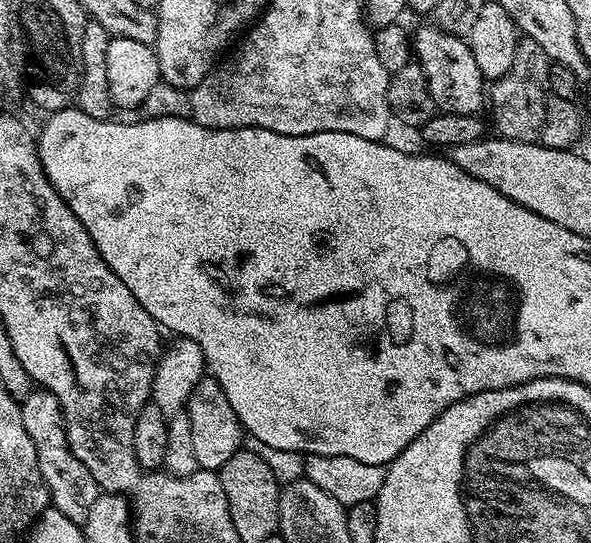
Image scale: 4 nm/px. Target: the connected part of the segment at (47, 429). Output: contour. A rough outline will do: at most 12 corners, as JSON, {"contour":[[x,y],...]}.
{"contour":[[50,390],[19,402],[51,508],[83,526],[100,484]]}

